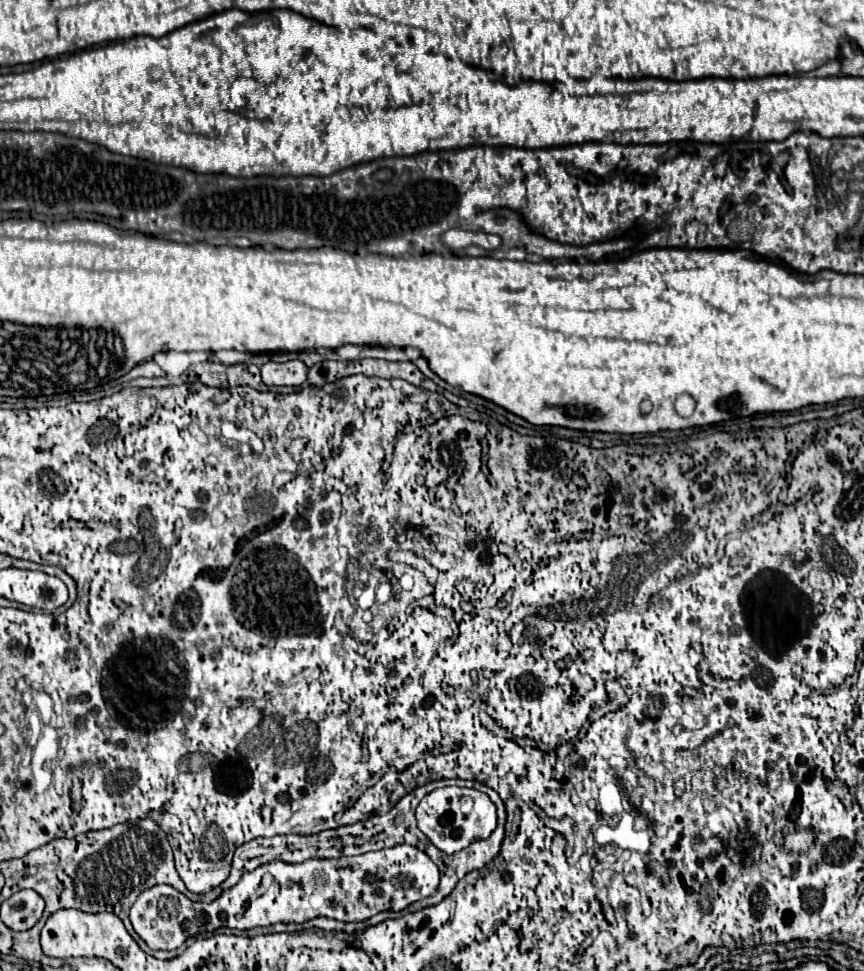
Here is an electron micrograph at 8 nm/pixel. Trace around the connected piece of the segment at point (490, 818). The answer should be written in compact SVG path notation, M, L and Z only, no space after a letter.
M445 786L429 792L419 806L415 808L415 818L419 830L439 848L445 850L445 854L453 854L465 846L469 846L473 840L487 838L495 826L495 804L483 794L473 788L459 788L459 786Z

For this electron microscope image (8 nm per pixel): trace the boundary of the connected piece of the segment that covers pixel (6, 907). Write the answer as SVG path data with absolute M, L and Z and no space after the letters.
M35 890L23 892L23 898L9 898L1 904L1 920L11 930L23 932L37 924L43 914L43 908L45 902Z

